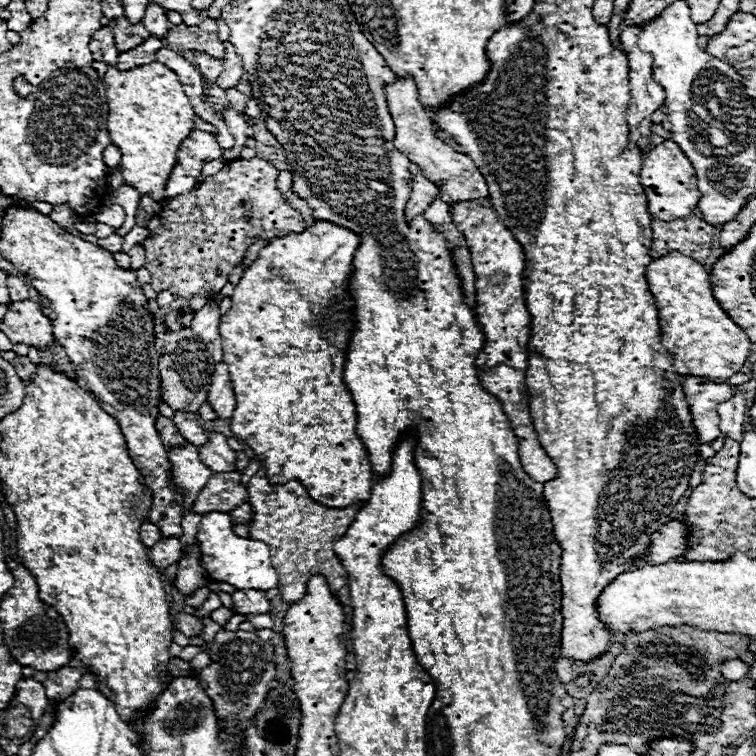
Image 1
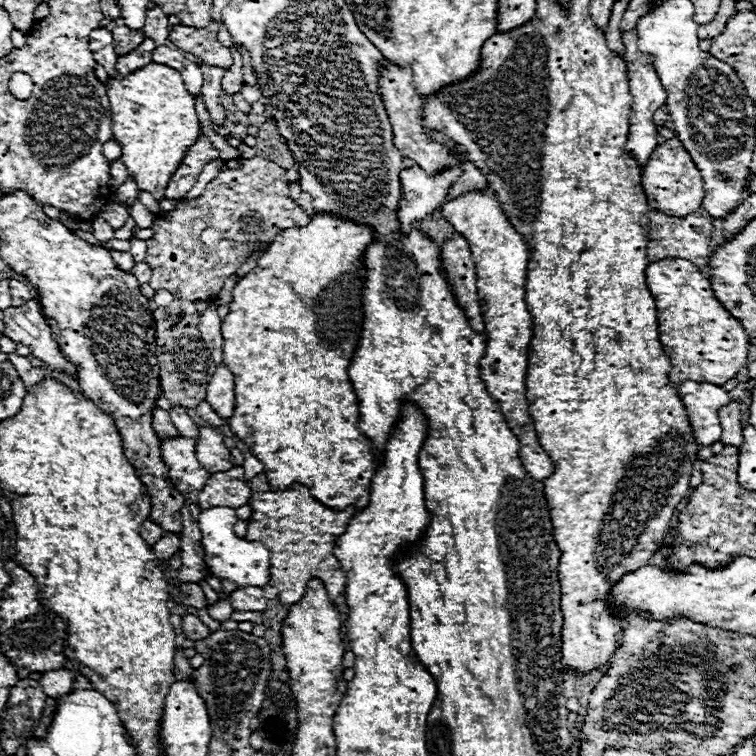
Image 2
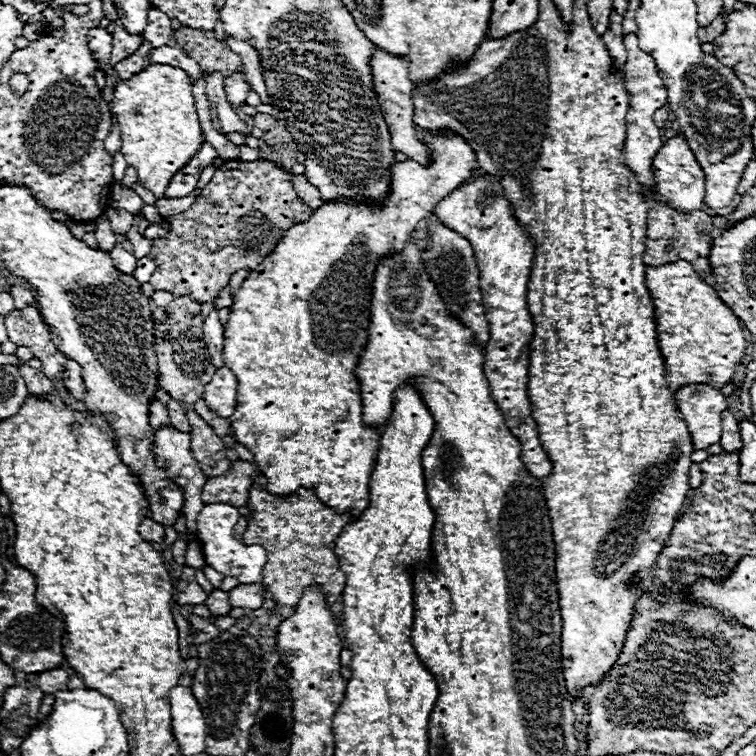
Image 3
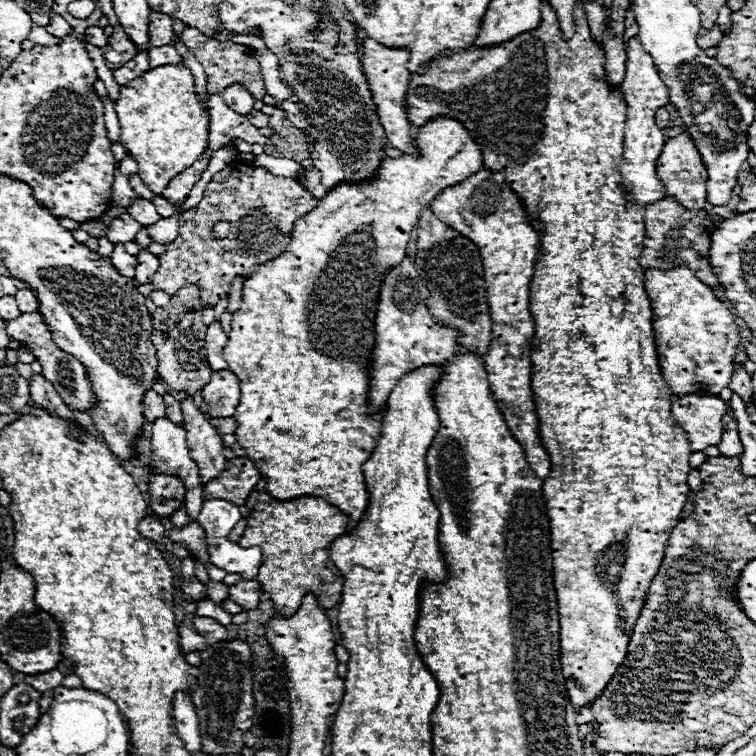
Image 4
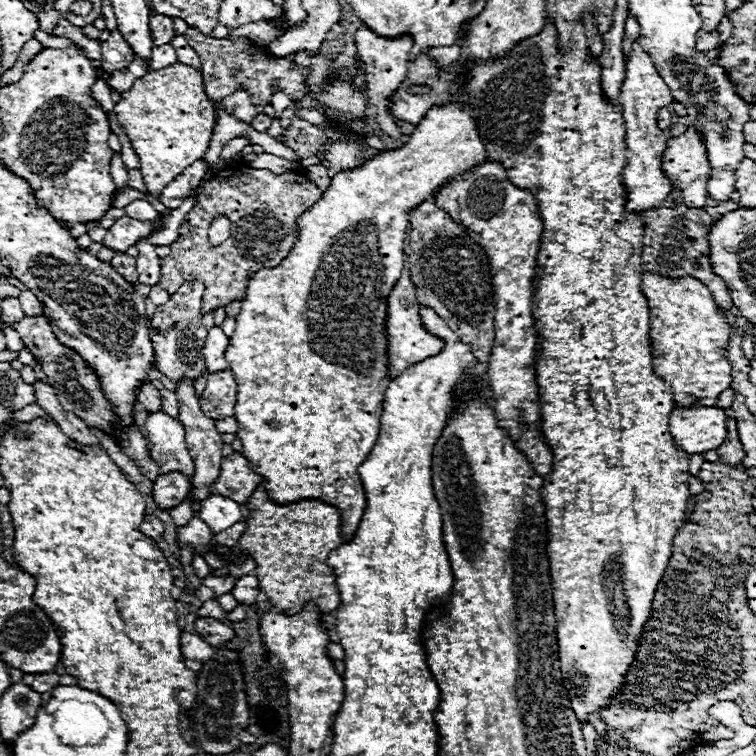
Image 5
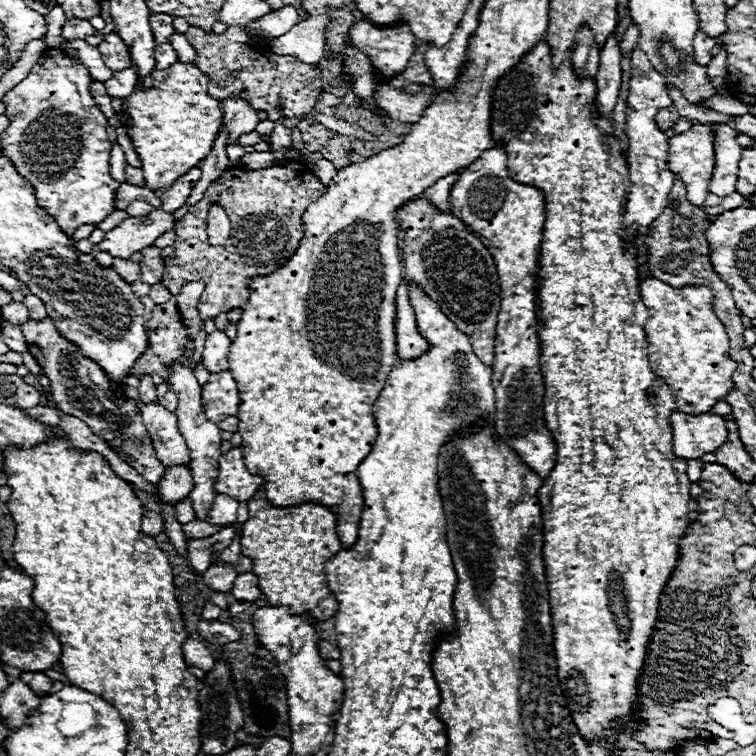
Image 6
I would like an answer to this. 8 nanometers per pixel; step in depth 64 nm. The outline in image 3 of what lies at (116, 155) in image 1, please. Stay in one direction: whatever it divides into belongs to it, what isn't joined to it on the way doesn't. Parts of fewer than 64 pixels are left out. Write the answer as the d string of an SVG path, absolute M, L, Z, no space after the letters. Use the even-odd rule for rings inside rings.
M110 112L110 122L112 122L112 130L106 138L106 148L110 150L110 154L114 154L122 146L122 142L120 142L120 130L118 130L118 122L116 122L116 114L112 114L112 112Z

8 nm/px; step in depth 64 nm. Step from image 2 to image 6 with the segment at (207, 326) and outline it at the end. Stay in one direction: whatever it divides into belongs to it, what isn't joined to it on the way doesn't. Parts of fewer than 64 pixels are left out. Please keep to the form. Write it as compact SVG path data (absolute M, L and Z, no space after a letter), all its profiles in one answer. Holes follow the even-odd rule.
M214 330L212 334L208 334L206 344L204 344L204 354L202 354L202 362L208 372L218 374L218 372L228 370L230 344L232 344L230 338L222 330Z

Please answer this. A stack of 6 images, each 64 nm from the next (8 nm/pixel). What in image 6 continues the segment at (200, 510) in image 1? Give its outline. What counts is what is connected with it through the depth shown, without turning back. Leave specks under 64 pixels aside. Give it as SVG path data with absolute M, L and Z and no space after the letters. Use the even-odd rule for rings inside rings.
M240 446L220 456L218 470L220 474L214 482L214 490L218 494L228 494L230 498L236 498L238 502L250 500L262 486L262 478L248 472Z

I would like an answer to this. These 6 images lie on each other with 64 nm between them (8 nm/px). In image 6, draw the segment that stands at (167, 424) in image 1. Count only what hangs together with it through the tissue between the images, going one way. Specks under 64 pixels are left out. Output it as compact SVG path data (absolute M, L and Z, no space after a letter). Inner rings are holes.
M142 374L142 376L140 376L140 386L138 386L138 390L140 390L140 400L142 400L144 404L148 404L148 402L158 402L156 386L154 386L150 374Z

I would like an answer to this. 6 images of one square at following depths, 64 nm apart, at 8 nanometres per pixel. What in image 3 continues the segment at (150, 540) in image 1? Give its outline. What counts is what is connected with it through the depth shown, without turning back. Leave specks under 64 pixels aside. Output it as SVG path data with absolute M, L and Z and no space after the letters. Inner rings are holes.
M146 518L138 526L138 530L140 530L140 536L144 540L148 540L148 542L162 542L164 540L164 526L158 524L158 522L154 522L152 518Z

